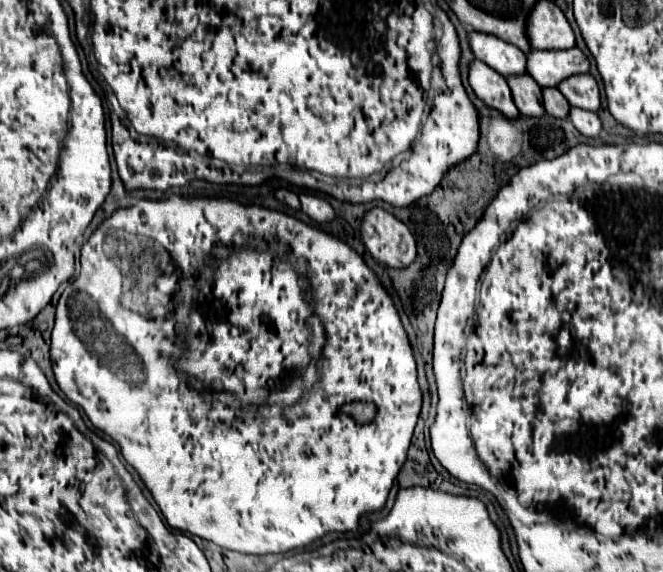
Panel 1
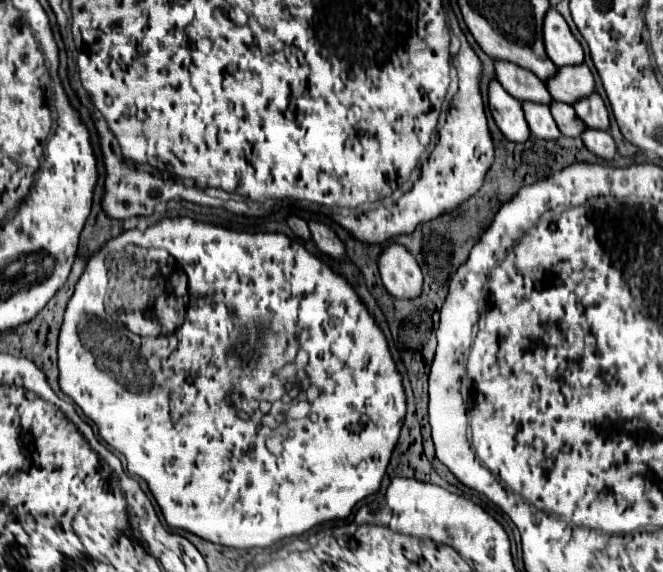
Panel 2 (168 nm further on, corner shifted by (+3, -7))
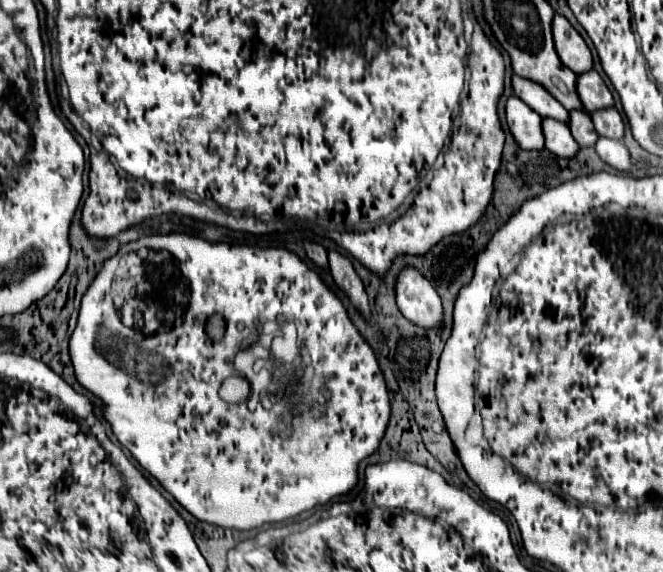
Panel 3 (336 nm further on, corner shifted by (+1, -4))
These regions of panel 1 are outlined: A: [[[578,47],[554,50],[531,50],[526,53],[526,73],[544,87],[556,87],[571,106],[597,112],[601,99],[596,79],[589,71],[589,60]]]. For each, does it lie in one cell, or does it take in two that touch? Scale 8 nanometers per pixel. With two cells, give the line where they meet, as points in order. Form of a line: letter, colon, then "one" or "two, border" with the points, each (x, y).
A: two, border (587, 72), (578, 72), (567, 76), (556, 86)

